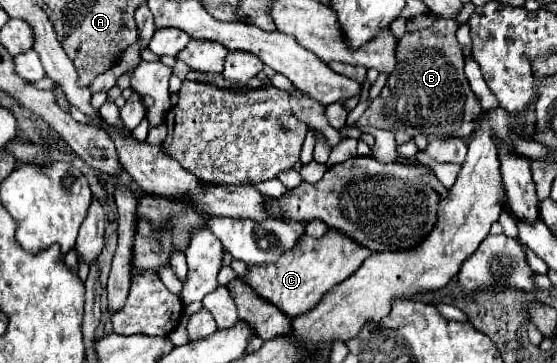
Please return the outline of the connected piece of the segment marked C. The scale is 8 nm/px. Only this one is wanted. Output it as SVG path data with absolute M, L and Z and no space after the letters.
M330 229L324 237L314 239L304 235L294 249L288 249L278 257L276 263L266 265L250 265L246 277L242 281L250 285L258 297L270 301L276 305L286 317L294 319L318 305L322 295L330 291L334 285L342 283L350 273L354 273L364 259L370 257L370 251L358 245L356 241L350 241L350 237L344 237L340 231Z

